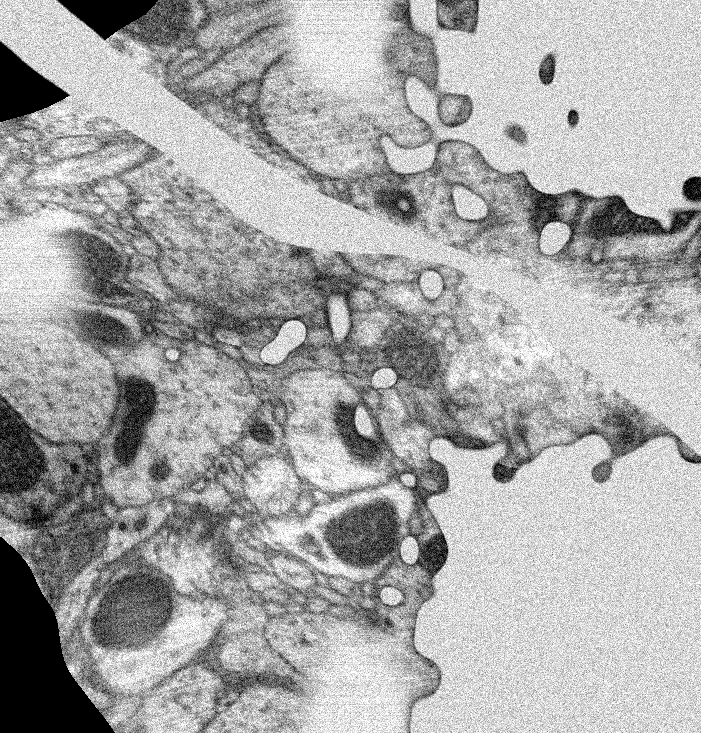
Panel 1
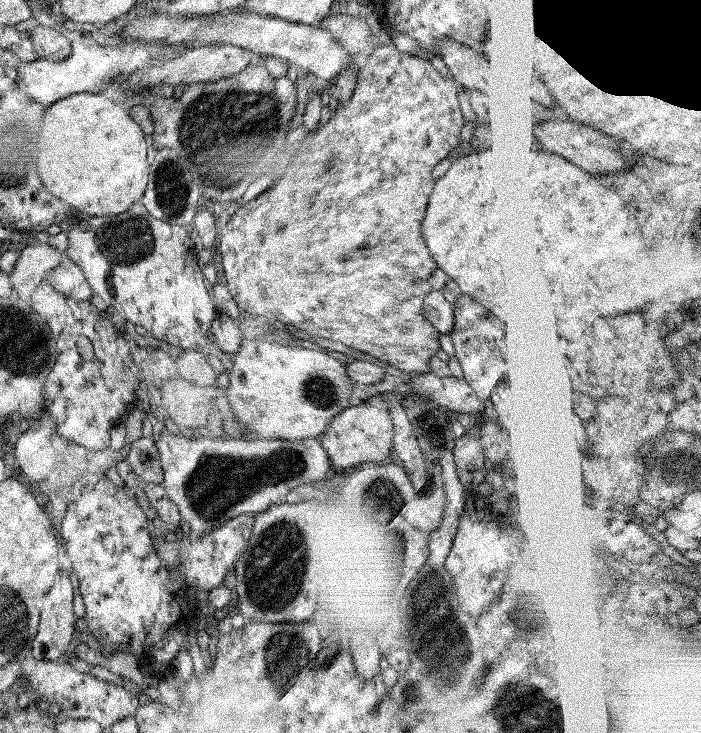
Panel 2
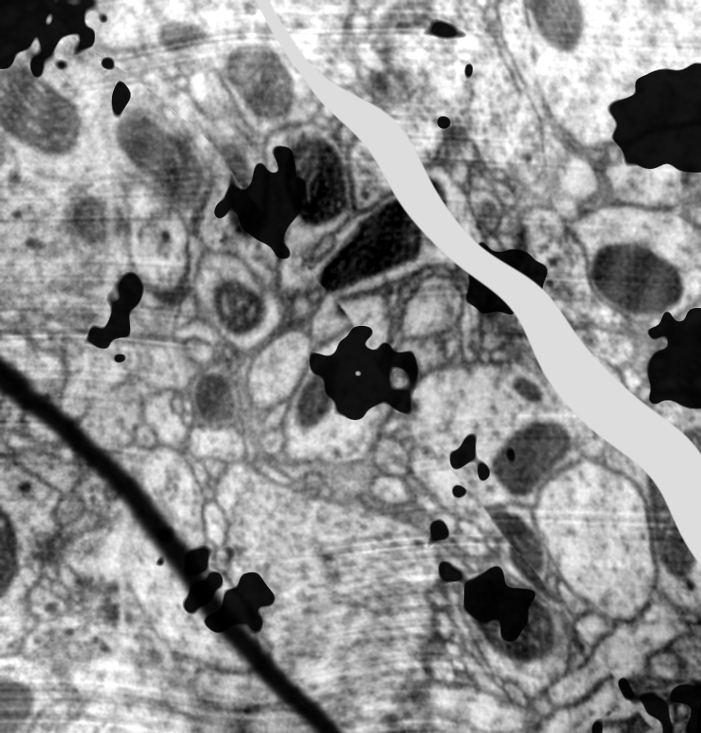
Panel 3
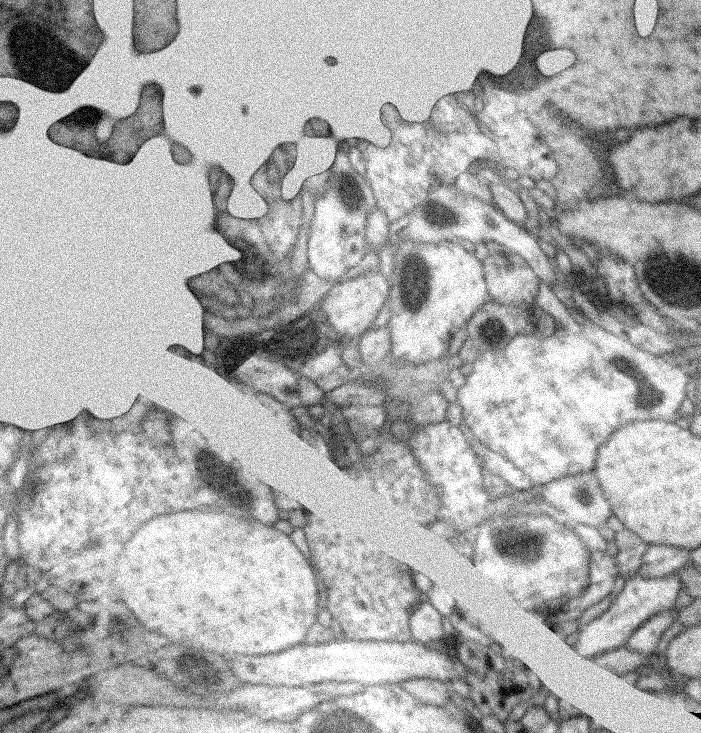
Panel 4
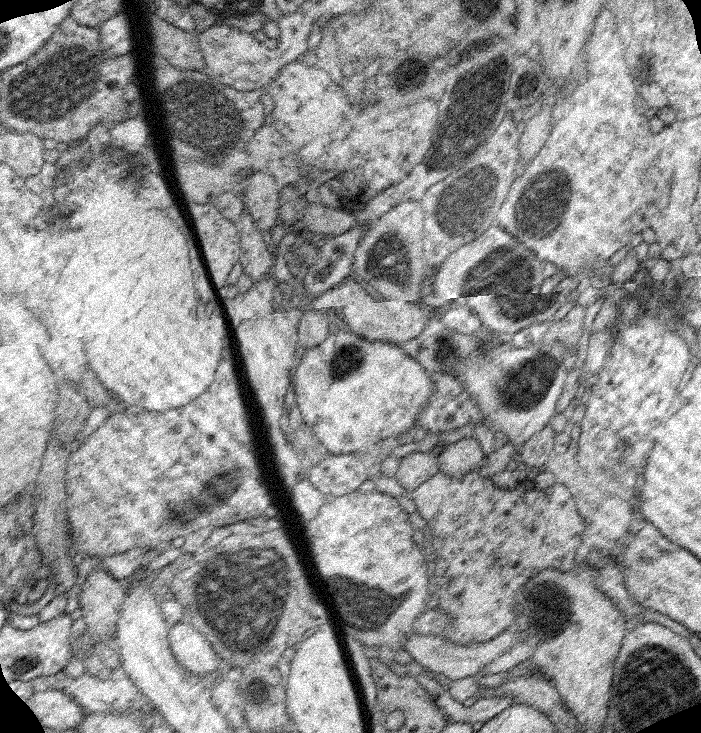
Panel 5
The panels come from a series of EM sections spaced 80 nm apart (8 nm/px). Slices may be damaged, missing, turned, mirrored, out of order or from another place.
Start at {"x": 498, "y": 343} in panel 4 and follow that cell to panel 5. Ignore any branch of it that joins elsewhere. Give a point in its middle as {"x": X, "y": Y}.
{"x": 417, "y": 469}

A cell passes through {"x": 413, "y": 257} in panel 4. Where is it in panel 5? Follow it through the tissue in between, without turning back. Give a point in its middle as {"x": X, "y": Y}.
{"x": 354, "y": 397}

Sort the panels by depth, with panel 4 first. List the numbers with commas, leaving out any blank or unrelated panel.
4, 1, 3, 2, 5

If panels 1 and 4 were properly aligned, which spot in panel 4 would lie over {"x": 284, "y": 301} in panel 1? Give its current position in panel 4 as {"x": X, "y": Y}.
{"x": 360, "y": 428}

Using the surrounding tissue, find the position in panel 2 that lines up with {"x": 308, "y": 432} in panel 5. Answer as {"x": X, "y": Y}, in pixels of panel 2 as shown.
{"x": 268, "y": 338}

